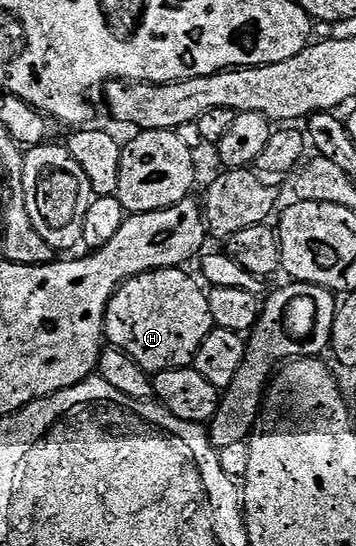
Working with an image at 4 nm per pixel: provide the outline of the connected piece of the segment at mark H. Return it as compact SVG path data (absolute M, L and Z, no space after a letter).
M173 268L138 274L121 282L108 301L105 339L115 349L129 354L145 372L191 367L202 340L214 329L207 293L200 291L201 283L195 277L184 272Z

